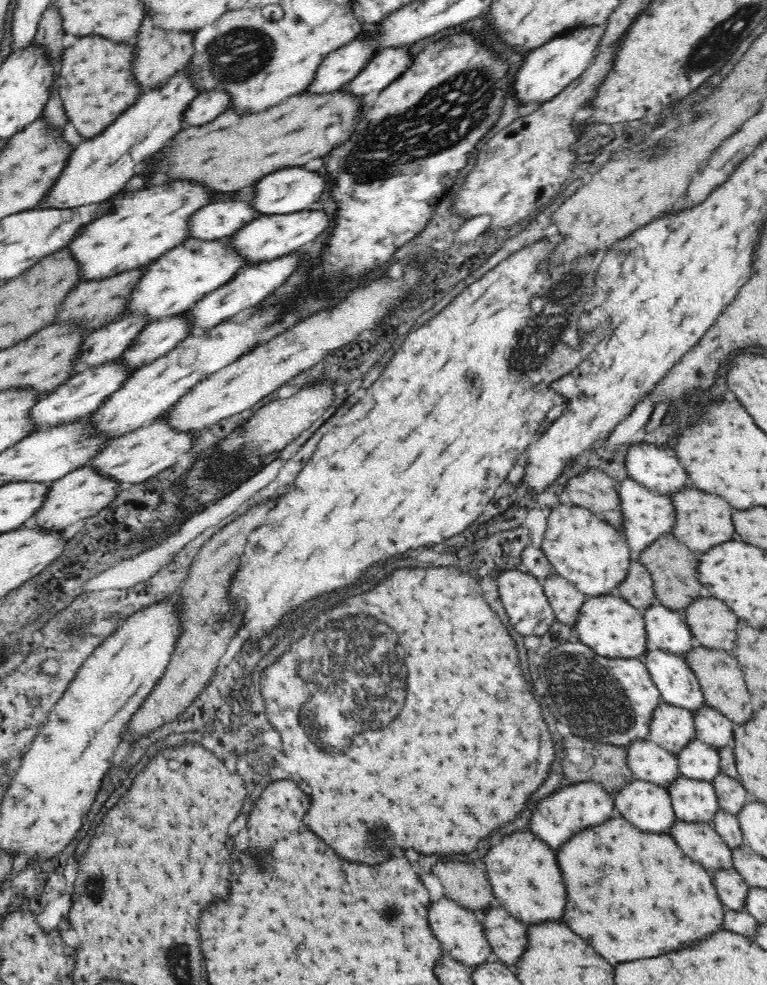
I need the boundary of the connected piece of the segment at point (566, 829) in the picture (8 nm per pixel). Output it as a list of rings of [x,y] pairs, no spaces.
[[[584,781],[572,783],[574,786],[564,786],[556,790],[554,794],[546,796],[532,808],[532,818],[530,818],[530,830],[544,842],[548,842],[552,848],[558,848],[564,844],[570,836],[580,832],[582,828],[600,824],[608,818],[612,818],[614,812],[614,799],[612,794],[606,792],[595,781]]]

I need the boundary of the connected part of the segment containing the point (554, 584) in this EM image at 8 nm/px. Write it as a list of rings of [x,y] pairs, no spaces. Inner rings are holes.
[[[556,574],[546,576],[541,583],[556,620],[574,625],[574,620],[579,616],[580,606],[586,598],[584,593],[578,592],[572,583]]]

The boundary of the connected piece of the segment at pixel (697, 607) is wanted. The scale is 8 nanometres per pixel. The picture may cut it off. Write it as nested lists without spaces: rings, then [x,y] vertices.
[[[696,598],[684,608],[685,623],[697,646],[723,649],[735,648],[738,618],[728,606],[716,598]]]

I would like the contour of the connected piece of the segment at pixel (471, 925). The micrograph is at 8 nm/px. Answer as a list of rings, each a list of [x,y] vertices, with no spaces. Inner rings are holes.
[[[449,897],[440,898],[440,900],[432,902],[432,906],[430,906],[430,910],[428,910],[430,928],[432,928],[434,936],[440,940],[443,954],[453,960],[461,962],[468,968],[474,968],[483,962],[499,961],[498,956],[493,954],[492,947],[490,947],[488,941],[486,941],[482,923],[480,923],[478,918],[479,911],[459,905]]]

